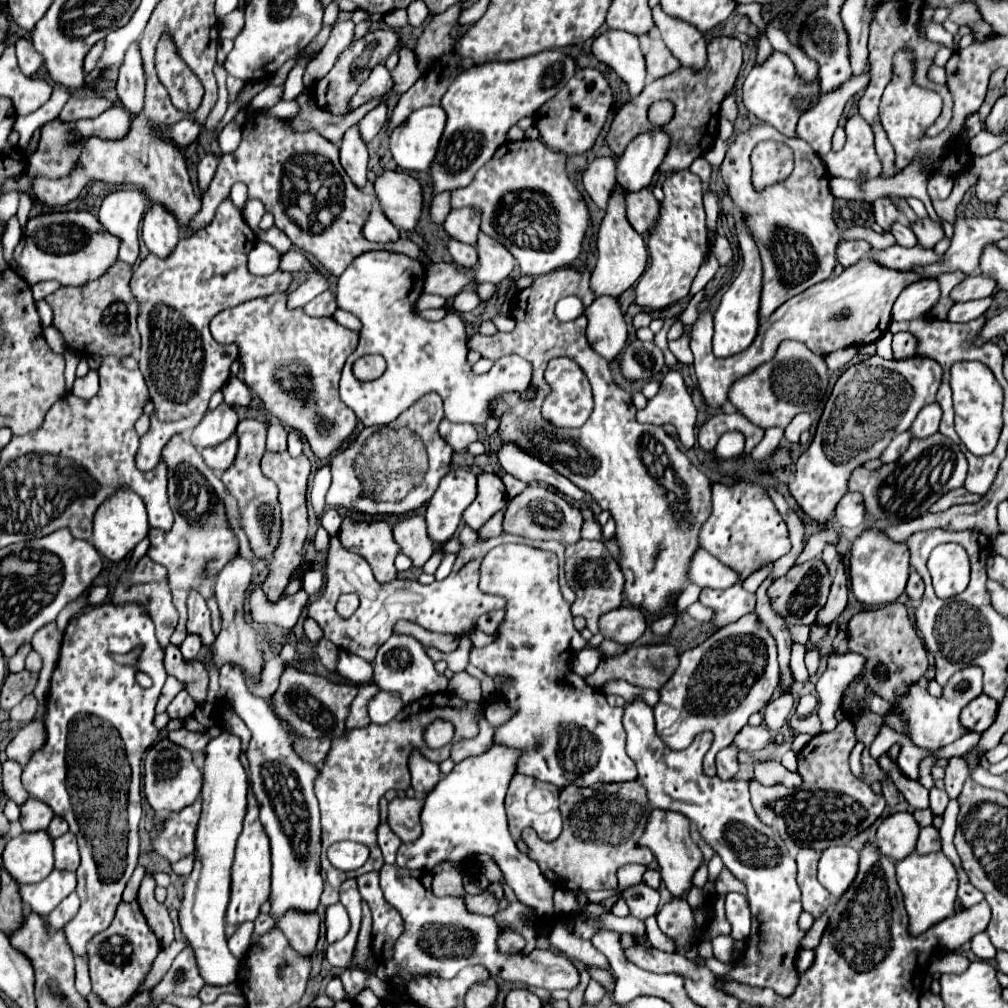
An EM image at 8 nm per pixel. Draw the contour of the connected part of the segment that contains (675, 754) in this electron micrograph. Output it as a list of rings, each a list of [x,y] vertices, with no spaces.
[[[641,699],[625,703],[623,727],[627,731],[627,753],[637,763],[639,781],[647,791],[651,807],[679,811],[697,823],[701,837],[721,855],[725,867],[747,887],[753,927],[743,955],[733,963],[733,969],[721,977],[721,983],[737,981],[751,987],[769,987],[779,997],[793,995],[799,977],[795,961],[801,949],[799,943],[805,937],[805,931],[797,925],[803,911],[797,865],[779,833],[769,829],[769,825],[757,817],[749,799],[749,779],[733,777],[723,781],[703,773],[703,757],[713,741],[711,733],[697,735],[685,751],[669,749],[655,731],[653,707]]]

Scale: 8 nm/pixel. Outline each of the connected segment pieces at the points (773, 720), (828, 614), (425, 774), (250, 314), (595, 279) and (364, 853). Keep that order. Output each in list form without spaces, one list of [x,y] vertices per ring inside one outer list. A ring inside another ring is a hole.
[[[783,693],[779,695],[777,699],[773,699],[767,707],[765,707],[765,725],[777,733],[787,721],[789,721],[789,715],[793,711],[793,695],[791,693]]]
[[[839,565],[835,579],[833,579],[833,585],[831,585],[829,599],[827,599],[825,607],[821,609],[821,613],[817,613],[815,625],[829,627],[843,613],[845,605],[847,605],[847,575],[845,575],[843,565]]]
[[[417,751],[409,759],[409,769],[411,769],[411,781],[413,781],[415,793],[425,795],[429,793],[429,789],[433,789],[433,785],[437,785],[437,781],[441,781],[439,765],[427,761]]]
[[[273,293],[271,297],[253,299],[245,305],[221,311],[211,321],[211,335],[219,343],[237,343],[239,361],[243,365],[243,381],[247,387],[261,397],[267,413],[281,419],[289,427],[303,433],[311,445],[311,451],[319,459],[329,459],[343,441],[347,441],[355,427],[355,413],[339,399],[339,377],[345,359],[355,351],[359,335],[339,325],[333,317],[309,317],[303,309],[287,309],[287,293]]]
[[[617,187],[613,191],[613,197],[609,201],[609,209],[603,217],[603,223],[597,233],[597,265],[591,273],[591,289],[595,297],[619,297],[623,291],[627,291],[645,271],[647,267],[647,247],[643,237],[631,229],[627,217],[625,217],[625,191]]]
[[[343,841],[333,843],[327,849],[327,857],[337,869],[343,872],[354,871],[367,861],[369,849],[357,842]]]

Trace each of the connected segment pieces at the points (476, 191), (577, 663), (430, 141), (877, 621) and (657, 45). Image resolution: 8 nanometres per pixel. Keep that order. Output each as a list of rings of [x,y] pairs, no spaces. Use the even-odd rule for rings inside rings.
[[[521,139],[521,141],[507,141],[497,149],[493,159],[485,163],[475,181],[463,189],[455,189],[451,193],[451,209],[461,207],[475,207],[481,211],[481,231],[489,237],[495,237],[509,249],[509,253],[517,259],[521,273],[529,277],[539,277],[551,273],[559,267],[573,263],[583,245],[583,237],[587,231],[587,205],[575,185],[569,181],[565,171],[567,155],[561,151],[549,149],[543,141],[535,139]]]
[[[581,649],[573,655],[571,669],[580,677],[585,678],[597,669],[599,659],[601,659],[601,653],[597,649]]]
[[[421,107],[411,113],[401,125],[397,125],[391,133],[391,153],[395,163],[405,171],[429,171],[445,129],[445,119],[447,115],[441,107]]]
[[[901,601],[889,603],[879,609],[865,609],[855,613],[847,623],[847,647],[851,653],[859,653],[865,657],[865,667],[857,675],[857,679],[851,681],[851,685],[845,689],[841,707],[851,717],[855,725],[855,735],[865,748],[861,755],[861,767],[865,783],[883,783],[889,779],[889,775],[879,767],[879,761],[871,757],[869,749],[873,739],[877,737],[879,729],[885,725],[883,715],[871,713],[865,703],[865,693],[877,693],[885,701],[897,701],[899,697],[909,693],[909,685],[915,685],[929,669],[927,661],[927,649],[921,641],[921,637],[915,633],[915,627],[909,619],[907,607]]]
[[[657,37],[657,39],[651,41],[651,49],[645,55],[645,59],[647,59],[647,73],[653,79],[665,77],[665,75],[669,75],[669,73],[673,73],[673,71],[677,71],[681,67],[681,63],[665,47],[665,43],[661,41],[661,37]]]

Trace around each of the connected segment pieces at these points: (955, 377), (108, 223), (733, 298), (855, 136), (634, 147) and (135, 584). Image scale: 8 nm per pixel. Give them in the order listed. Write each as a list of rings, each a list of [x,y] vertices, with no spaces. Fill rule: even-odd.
[[[961,361],[951,369],[951,389],[955,403],[955,429],[973,455],[989,455],[1003,429],[1003,387],[997,383],[993,371],[979,361]]]
[[[141,187],[111,191],[99,209],[99,221],[109,233],[121,237],[119,261],[135,265],[139,257],[139,223],[151,205]]]
[[[733,211],[733,215],[737,221],[737,237],[739,237],[739,249],[741,249],[741,257],[743,257],[743,269],[741,269],[739,277],[733,281],[733,285],[725,291],[721,305],[715,311],[713,353],[717,357],[731,357],[731,355],[745,351],[753,343],[753,339],[757,335],[757,327],[759,327],[759,299],[761,299],[761,273],[763,273],[761,257],[759,257],[753,237],[747,233],[743,215],[739,211]]]
[[[857,113],[847,119],[845,133],[845,147],[838,152],[831,151],[823,157],[827,171],[835,177],[853,181],[859,181],[861,177],[865,177],[867,181],[879,177],[881,161],[875,155],[871,125]]]
[[[659,129],[637,135],[617,159],[617,183],[627,193],[649,187],[667,147],[669,137]]]
[[[143,557],[137,567],[131,571],[131,573],[123,573],[115,591],[113,591],[113,597],[111,597],[113,605],[125,605],[125,603],[139,603],[147,609],[149,617],[153,619],[155,623],[155,635],[159,639],[159,645],[165,647],[169,645],[169,637],[173,633],[173,629],[177,627],[177,609],[173,607],[171,603],[171,593],[169,593],[169,585],[167,585],[167,573],[165,573],[165,567],[153,563],[149,557]]]

